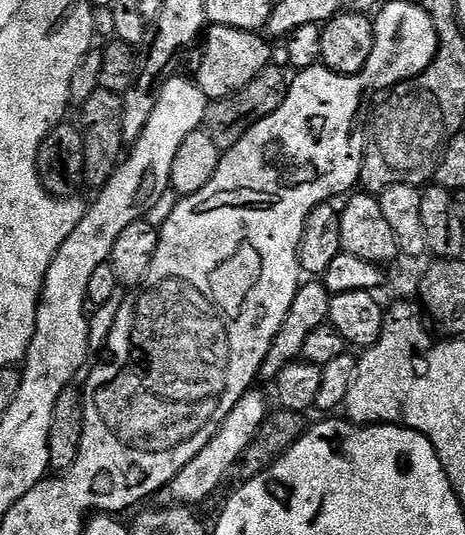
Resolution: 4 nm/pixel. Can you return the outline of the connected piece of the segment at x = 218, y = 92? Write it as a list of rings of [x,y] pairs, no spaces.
[[[225,26],[207,27],[203,35],[204,51],[200,54],[200,67],[194,73],[194,81],[210,100],[225,98],[250,84],[273,61],[272,50],[268,47],[269,39],[259,33]]]

